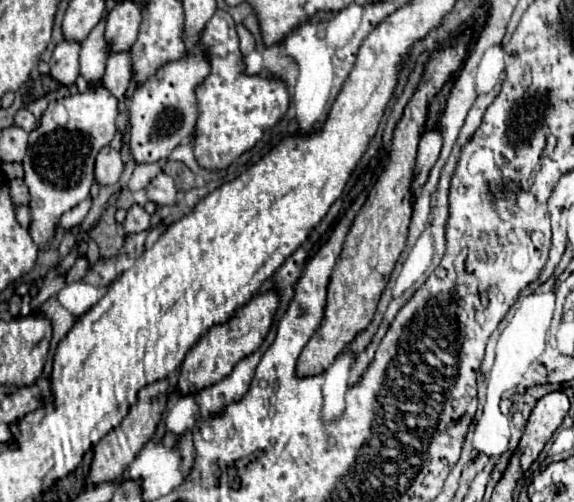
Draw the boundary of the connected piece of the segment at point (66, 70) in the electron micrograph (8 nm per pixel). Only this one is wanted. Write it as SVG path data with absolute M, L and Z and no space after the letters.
M61 41L53 51L49 67L55 81L71 87L79 75L79 43Z

